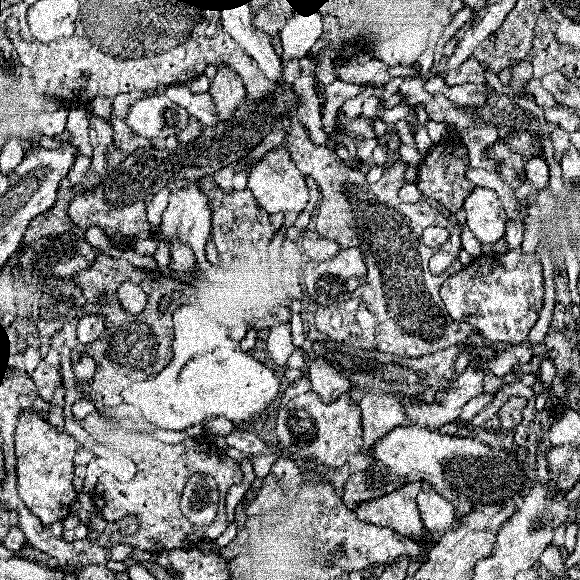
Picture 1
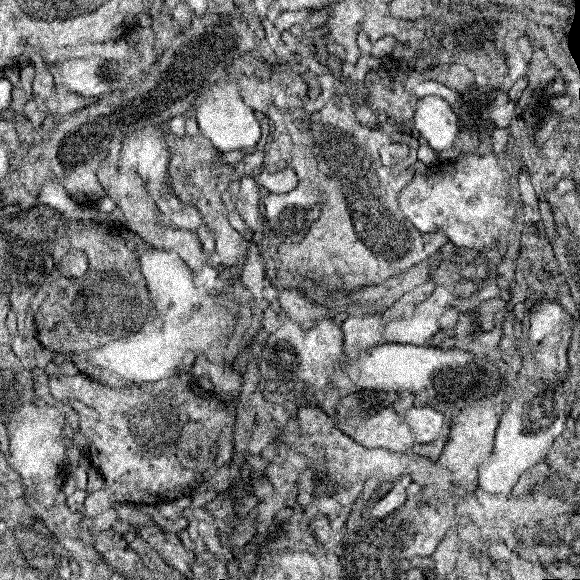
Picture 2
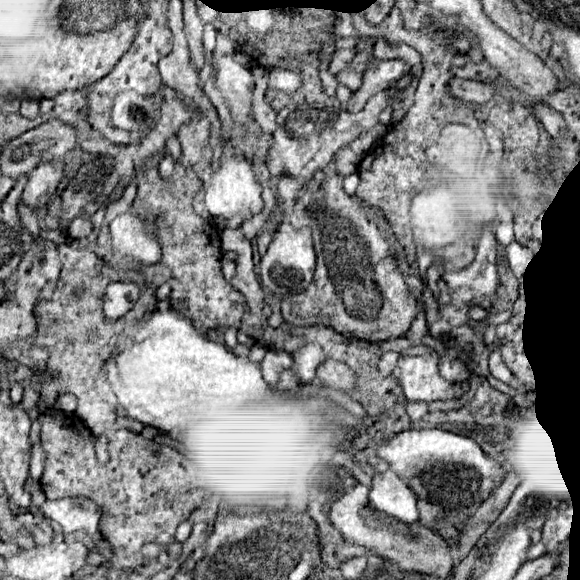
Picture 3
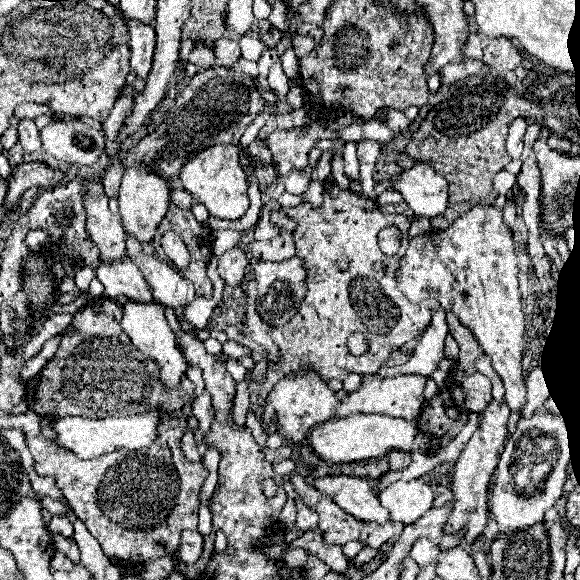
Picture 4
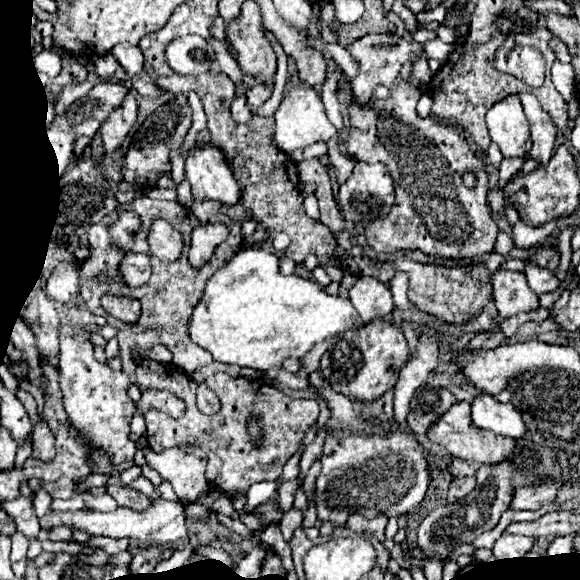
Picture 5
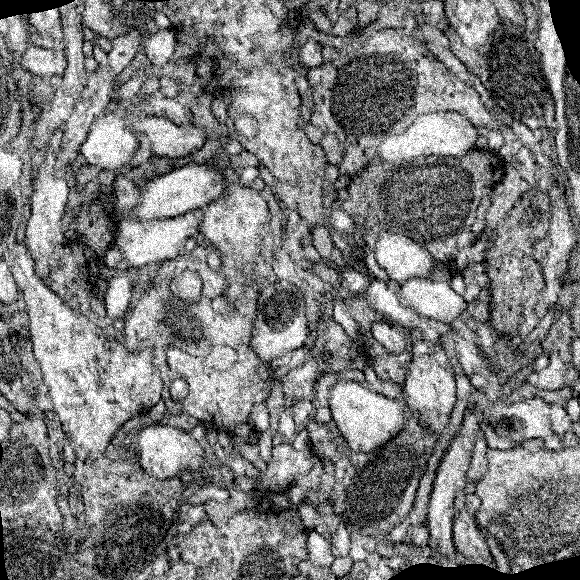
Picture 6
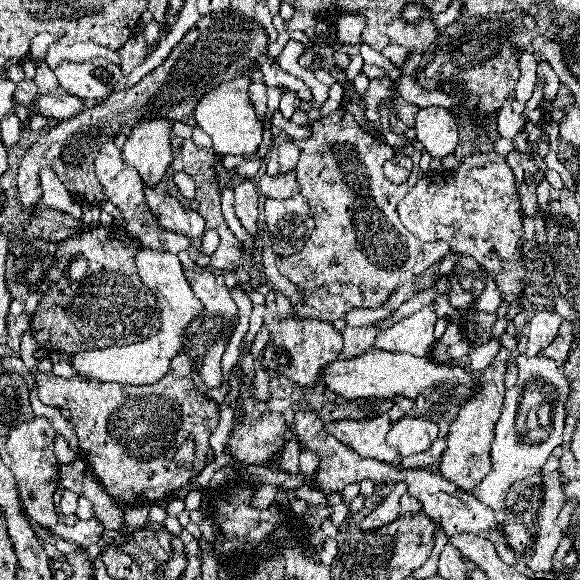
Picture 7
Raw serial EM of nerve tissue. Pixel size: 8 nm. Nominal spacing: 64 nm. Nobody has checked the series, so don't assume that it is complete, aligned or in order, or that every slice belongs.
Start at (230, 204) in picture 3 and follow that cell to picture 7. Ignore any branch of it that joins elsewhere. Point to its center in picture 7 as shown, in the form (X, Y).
(225, 114)

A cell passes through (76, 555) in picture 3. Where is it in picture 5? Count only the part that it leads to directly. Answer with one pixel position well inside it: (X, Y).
(164, 521)

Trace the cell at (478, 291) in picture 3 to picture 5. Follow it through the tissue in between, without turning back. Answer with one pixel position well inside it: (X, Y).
(548, 194)

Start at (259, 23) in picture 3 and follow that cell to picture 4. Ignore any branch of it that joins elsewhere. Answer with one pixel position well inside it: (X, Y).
(240, 14)

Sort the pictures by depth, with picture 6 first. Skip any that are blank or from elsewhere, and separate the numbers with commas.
6, 4, 7, 2, 1, 5, 3

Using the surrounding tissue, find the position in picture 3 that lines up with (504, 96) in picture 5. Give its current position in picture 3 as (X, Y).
(433, 182)

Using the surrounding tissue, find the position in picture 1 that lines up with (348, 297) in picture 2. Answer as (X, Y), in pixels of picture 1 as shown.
(372, 373)

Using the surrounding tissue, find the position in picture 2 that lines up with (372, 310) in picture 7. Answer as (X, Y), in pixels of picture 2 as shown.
(373, 301)

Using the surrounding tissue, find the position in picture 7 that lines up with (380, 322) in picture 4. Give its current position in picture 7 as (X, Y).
(387, 260)

